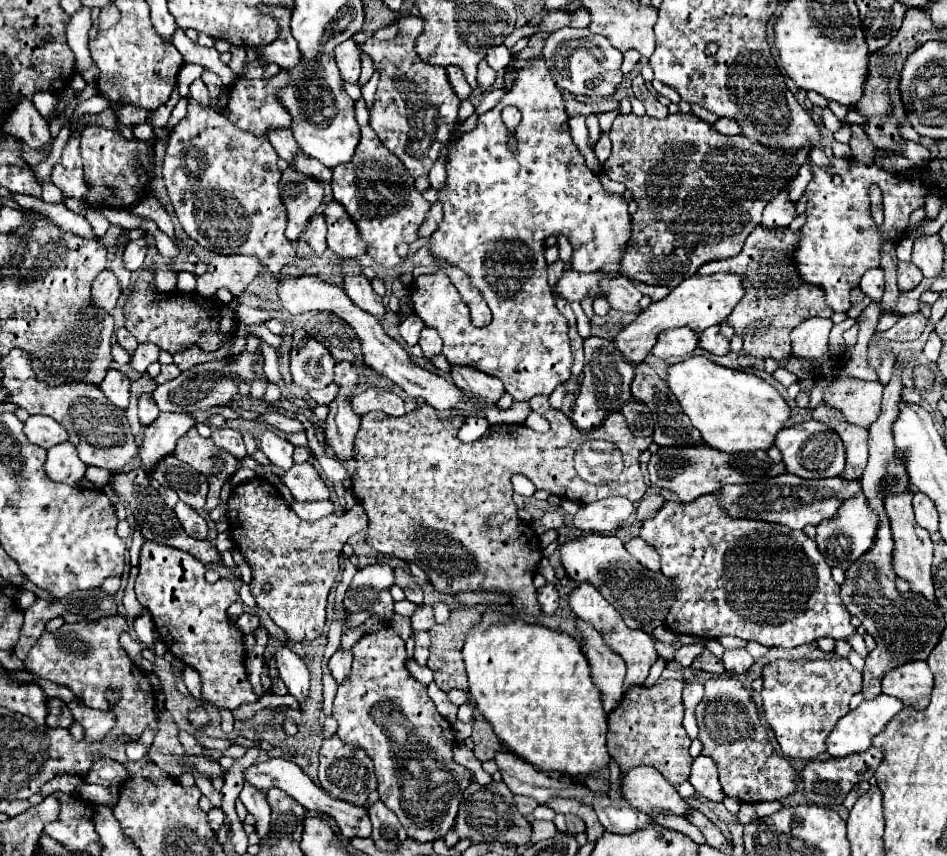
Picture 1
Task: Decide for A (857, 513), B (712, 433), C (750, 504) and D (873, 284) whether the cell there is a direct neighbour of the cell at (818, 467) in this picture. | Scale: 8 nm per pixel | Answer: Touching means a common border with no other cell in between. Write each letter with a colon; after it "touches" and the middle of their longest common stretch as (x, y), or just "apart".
A: apart
B: touches (776, 434)
C: touches (808, 478)
D: apart

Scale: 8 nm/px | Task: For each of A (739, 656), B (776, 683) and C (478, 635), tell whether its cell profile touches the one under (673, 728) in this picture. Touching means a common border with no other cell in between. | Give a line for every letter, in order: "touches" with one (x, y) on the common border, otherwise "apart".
A: apart
B: apart
C: touches (606, 736)

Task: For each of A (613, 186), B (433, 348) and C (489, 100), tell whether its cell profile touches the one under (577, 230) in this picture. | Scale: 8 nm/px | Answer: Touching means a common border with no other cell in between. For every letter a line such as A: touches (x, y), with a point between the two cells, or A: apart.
A: touches (607, 190)
B: touches (437, 334)
C: touches (494, 106)

